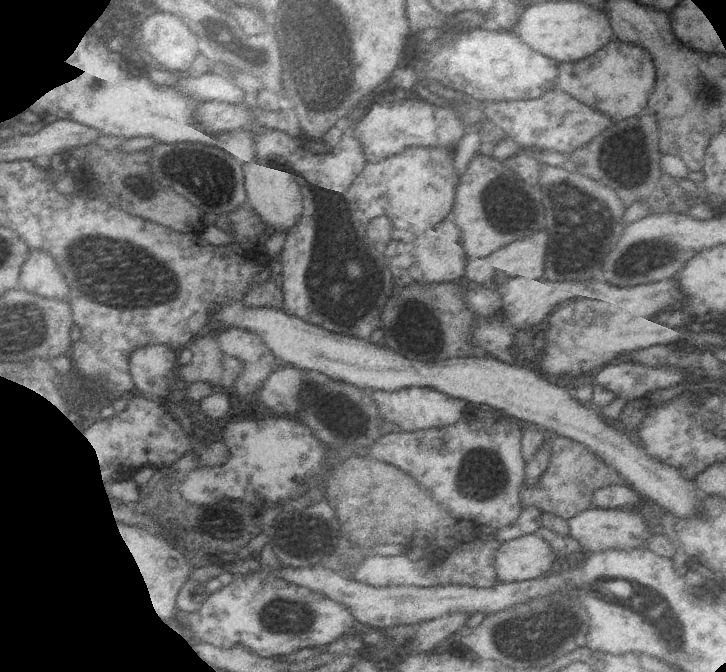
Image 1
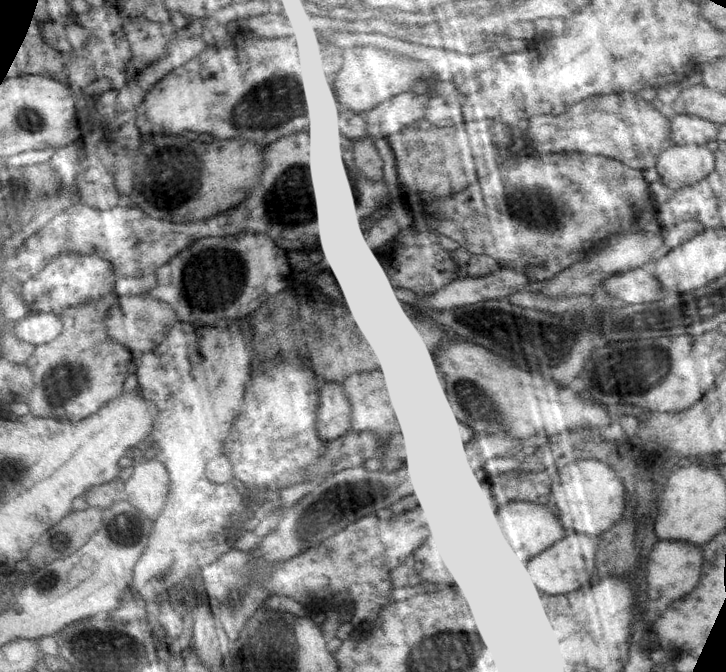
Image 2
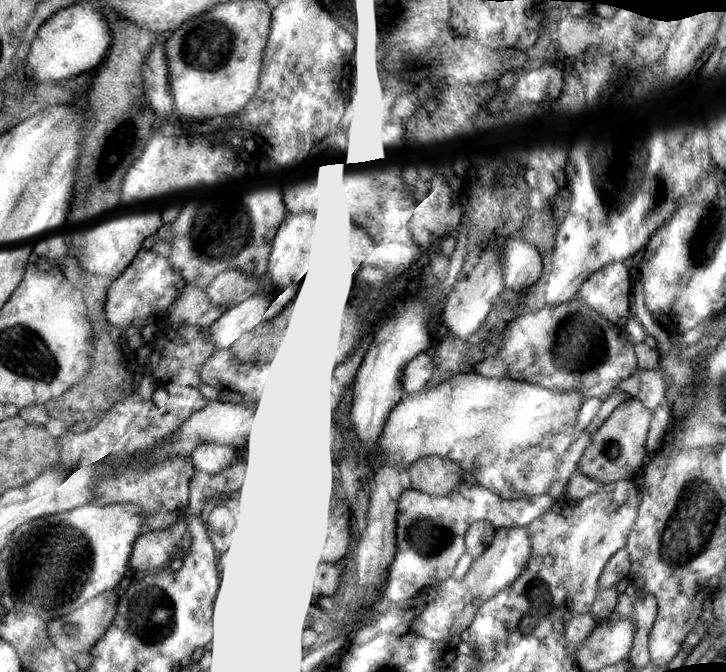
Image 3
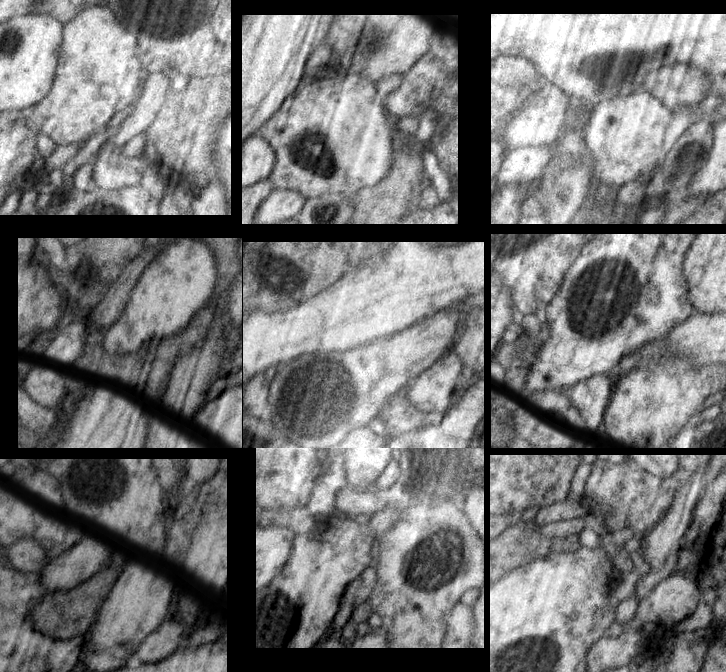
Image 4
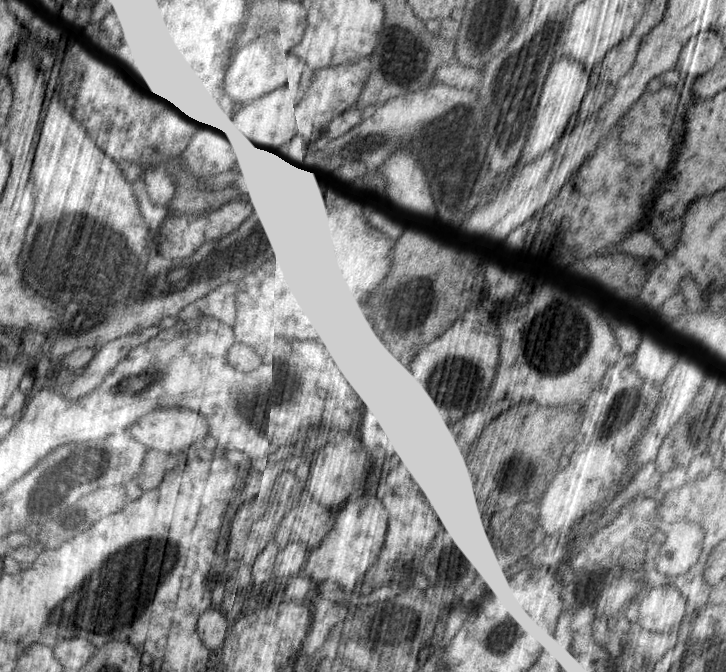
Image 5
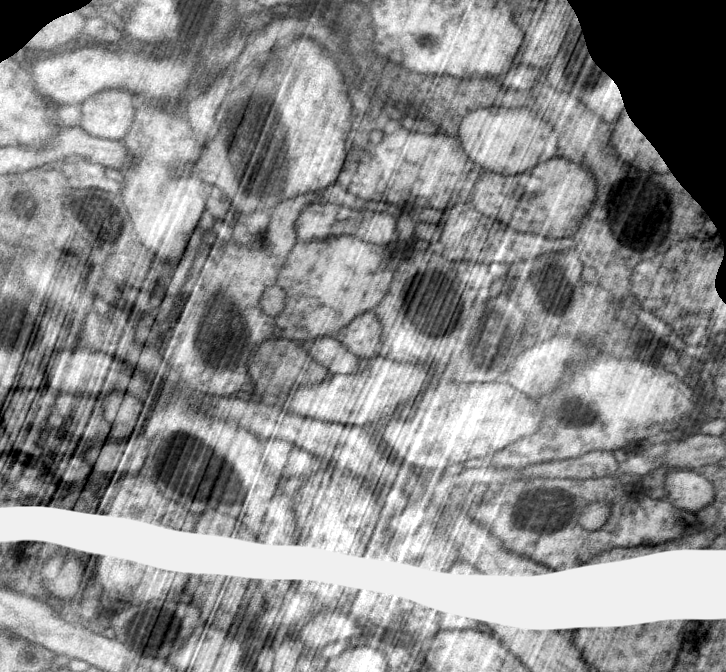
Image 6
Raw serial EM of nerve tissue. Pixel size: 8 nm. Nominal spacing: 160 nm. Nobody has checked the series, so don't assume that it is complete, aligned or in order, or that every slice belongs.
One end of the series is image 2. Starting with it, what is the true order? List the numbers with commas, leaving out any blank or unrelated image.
2, 5, 1, 6, 4, 3

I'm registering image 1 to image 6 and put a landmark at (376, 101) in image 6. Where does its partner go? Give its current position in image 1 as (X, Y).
(429, 3)

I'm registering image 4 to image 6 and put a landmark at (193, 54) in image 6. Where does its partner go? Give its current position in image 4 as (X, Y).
(250, 50)

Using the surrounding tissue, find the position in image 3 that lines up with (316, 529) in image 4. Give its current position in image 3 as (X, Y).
(572, 515)

